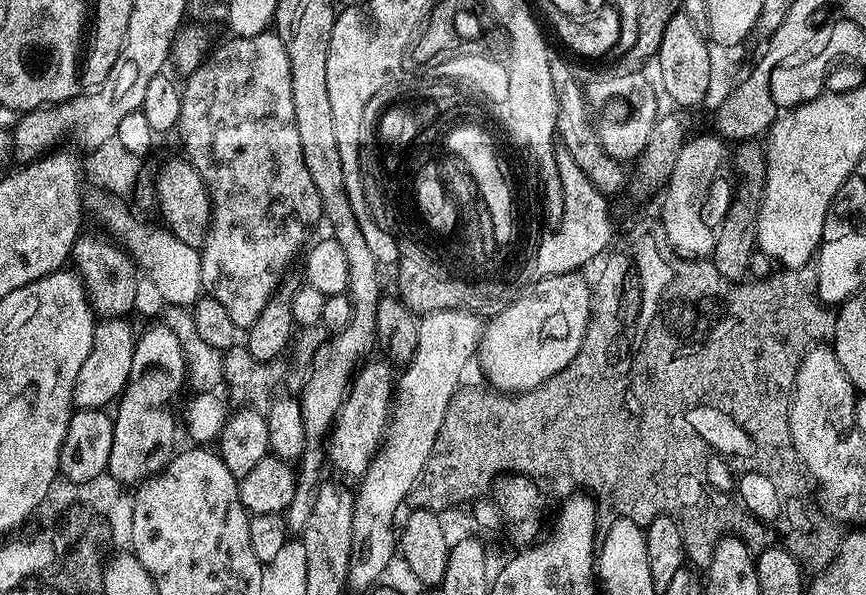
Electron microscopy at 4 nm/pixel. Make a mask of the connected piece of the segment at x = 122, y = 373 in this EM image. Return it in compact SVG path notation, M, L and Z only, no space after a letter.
M104 318L97 323L92 349L90 354L86 354L86 362L82 362L82 370L78 370L76 385L72 391L72 402L77 409L104 410L119 401L132 373L134 350L138 339L137 333L132 333L128 322L124 318Z

